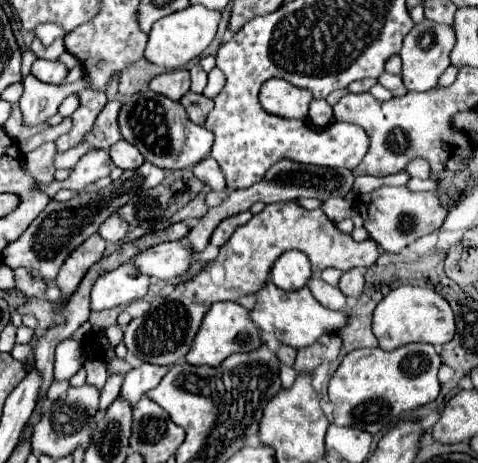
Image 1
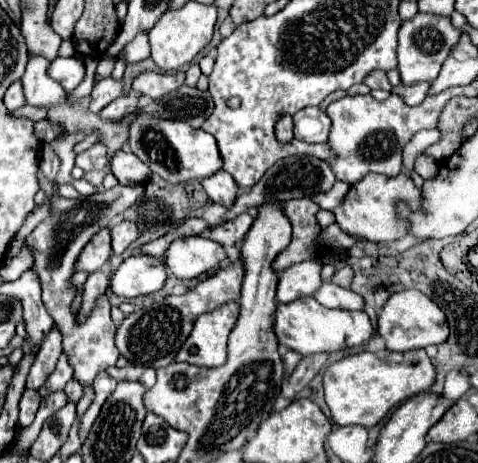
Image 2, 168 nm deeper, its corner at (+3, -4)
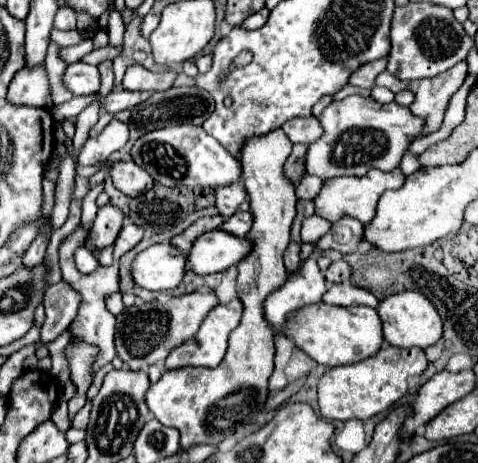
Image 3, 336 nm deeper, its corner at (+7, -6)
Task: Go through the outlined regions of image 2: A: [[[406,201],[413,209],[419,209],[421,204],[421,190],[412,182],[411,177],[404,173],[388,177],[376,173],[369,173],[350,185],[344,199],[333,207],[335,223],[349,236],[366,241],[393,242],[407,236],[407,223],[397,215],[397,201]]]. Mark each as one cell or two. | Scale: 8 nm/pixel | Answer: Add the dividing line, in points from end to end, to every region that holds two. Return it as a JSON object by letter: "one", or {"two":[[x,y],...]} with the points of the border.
{"A":"one"}

